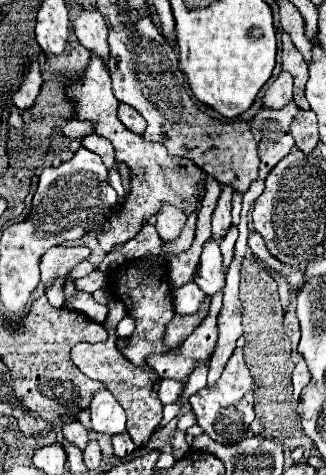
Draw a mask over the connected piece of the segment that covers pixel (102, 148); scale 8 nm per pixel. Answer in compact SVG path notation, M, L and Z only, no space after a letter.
M91 134L91 136L83 138L83 146L85 146L87 150L93 150L95 154L99 154L99 156L103 158L103 164L107 166L107 170L115 170L115 168L117 168L117 160L115 160L115 150L111 148L111 142L109 142L107 138Z

